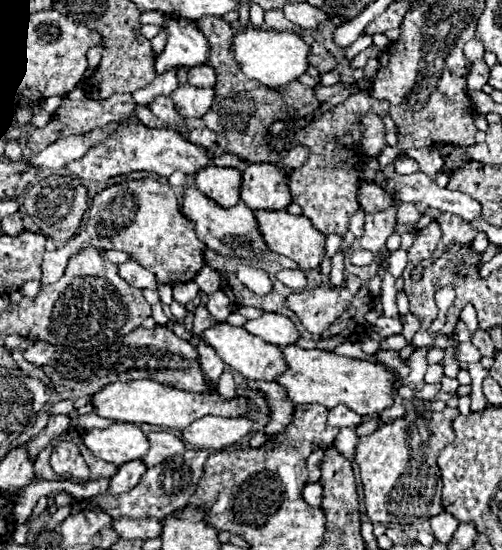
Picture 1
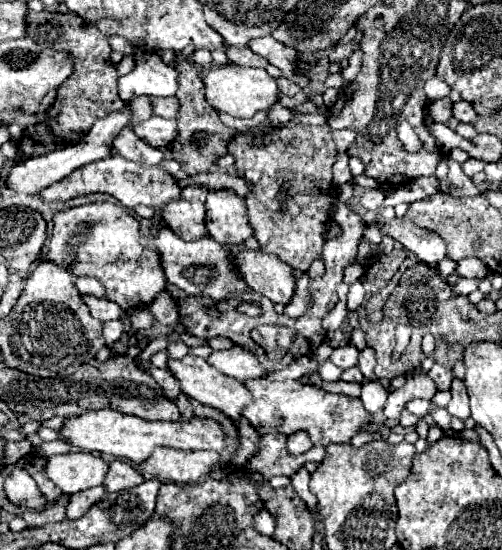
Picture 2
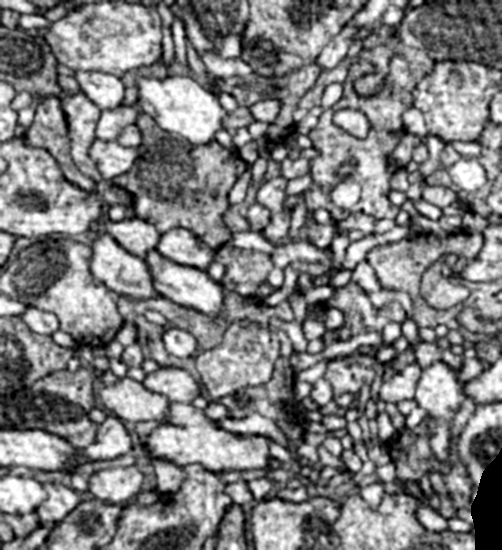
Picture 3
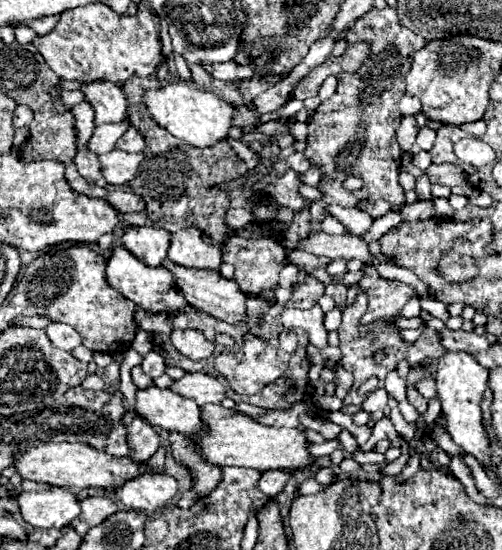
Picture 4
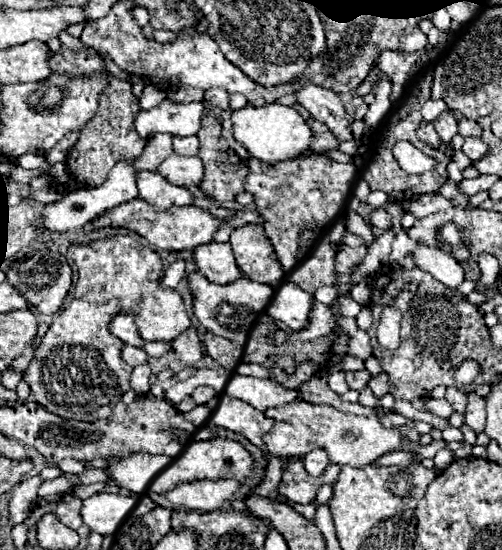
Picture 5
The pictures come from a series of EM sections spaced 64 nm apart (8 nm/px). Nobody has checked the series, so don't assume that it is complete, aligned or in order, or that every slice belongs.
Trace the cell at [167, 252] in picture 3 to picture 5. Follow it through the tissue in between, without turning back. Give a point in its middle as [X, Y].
[252, 251]

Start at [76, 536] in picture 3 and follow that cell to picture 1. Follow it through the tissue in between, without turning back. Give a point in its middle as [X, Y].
[166, 488]

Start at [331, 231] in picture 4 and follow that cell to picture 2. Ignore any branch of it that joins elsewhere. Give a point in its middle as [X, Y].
[373, 199]

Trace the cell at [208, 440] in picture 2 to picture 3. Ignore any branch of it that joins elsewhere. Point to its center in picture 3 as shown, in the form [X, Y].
[3, 447]

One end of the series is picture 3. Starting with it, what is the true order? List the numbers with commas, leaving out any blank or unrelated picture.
3, 4, 1, 2, 5

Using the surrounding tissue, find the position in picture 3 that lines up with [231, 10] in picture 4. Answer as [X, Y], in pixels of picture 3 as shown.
[242, 13]

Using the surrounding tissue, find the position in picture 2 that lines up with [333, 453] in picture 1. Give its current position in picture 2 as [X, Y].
[288, 485]

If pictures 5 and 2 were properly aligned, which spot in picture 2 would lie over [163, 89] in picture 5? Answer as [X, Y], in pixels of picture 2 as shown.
[147, 52]

